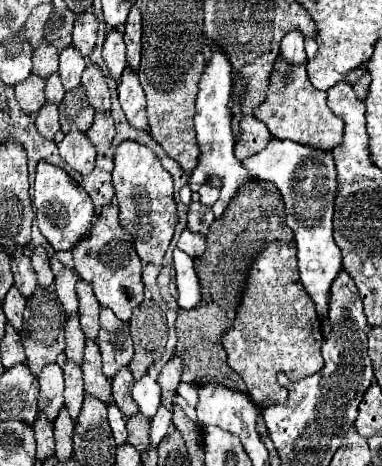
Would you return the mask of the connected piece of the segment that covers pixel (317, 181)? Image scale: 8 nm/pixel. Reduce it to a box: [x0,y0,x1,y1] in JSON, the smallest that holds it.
[242,139,342,319]

